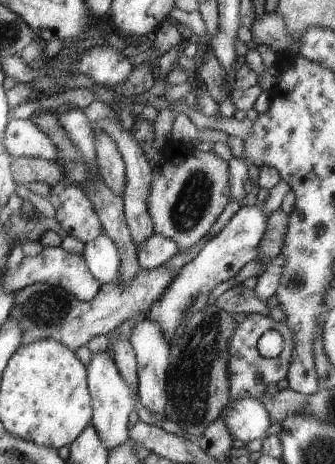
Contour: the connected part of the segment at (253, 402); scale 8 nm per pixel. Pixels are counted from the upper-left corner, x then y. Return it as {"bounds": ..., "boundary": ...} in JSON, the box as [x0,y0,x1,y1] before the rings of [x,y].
{"bounds":[219,398,272,444],"boundary":[[[255,398],[230,400],[219,418],[225,420],[233,439],[245,444],[265,437],[272,423],[267,407]]]}

